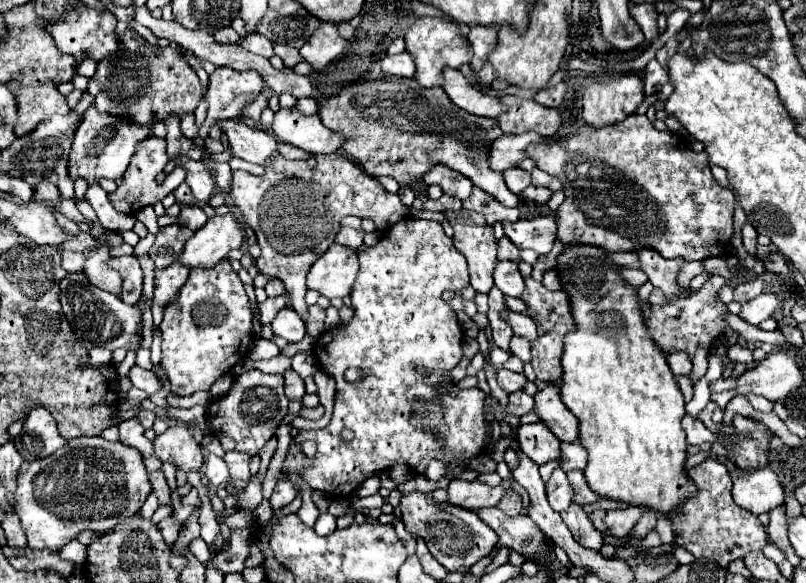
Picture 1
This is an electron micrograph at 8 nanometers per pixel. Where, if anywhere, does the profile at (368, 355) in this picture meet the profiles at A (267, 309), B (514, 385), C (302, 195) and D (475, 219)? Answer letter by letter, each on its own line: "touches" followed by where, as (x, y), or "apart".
A: apart
B: apart
C: touches (395, 223)
D: touches (464, 258)

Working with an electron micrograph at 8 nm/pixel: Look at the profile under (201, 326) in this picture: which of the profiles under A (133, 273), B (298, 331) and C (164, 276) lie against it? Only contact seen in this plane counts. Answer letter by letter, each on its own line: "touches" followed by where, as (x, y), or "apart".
A: apart
B: apart
C: touches (179, 289)

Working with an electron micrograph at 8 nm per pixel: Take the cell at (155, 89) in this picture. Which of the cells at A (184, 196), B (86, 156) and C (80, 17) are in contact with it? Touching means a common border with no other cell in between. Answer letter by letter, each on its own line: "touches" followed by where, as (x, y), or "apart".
A: apart
B: touches (122, 118)
C: touches (113, 52)

